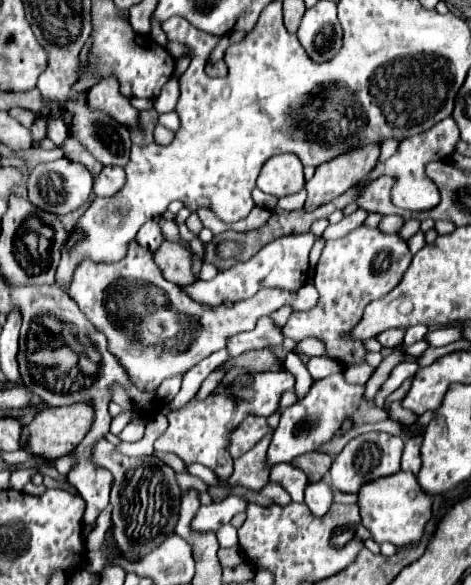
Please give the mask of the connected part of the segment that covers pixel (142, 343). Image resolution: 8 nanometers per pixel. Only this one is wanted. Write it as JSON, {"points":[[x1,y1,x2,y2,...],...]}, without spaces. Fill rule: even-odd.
{"points":[[131,242,125,260,115,264,95,264,91,260,79,264,69,296,87,320,105,334,111,354,125,368,129,382,141,392,155,392,163,380,187,372,211,352,225,348,227,336,255,328,261,316,271,316,285,304,293,310,309,310,319,298,315,284,307,282,295,292,263,288,251,300,207,308,191,300,177,284,167,282,155,266,153,254,137,242]]}

